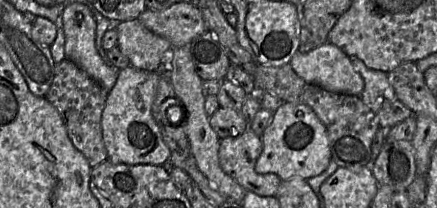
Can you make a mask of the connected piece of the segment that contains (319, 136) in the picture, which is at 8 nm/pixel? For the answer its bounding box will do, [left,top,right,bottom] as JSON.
[255,102,331,181]

